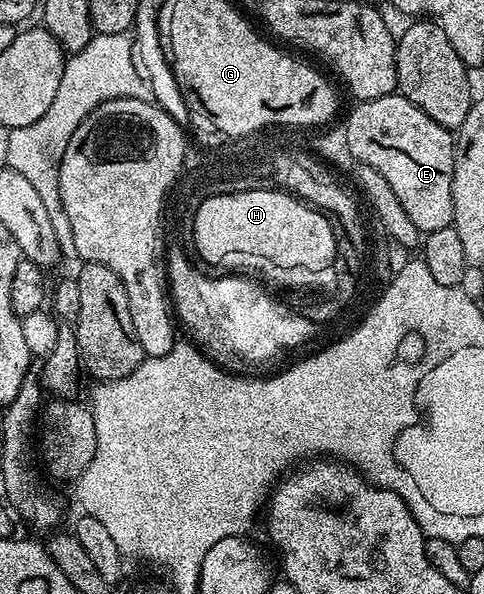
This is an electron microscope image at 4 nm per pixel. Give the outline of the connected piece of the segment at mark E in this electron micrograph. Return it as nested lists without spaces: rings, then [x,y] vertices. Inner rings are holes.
[[[396,92],[389,96],[381,96],[377,100],[359,102],[356,110],[347,118],[347,150],[355,157],[356,163],[364,162],[369,168],[377,168],[385,180],[389,180],[389,188],[393,188],[397,200],[401,200],[401,208],[409,215],[409,220],[417,224],[424,235],[432,234],[437,228],[452,225],[453,216],[453,164],[455,163],[455,140],[452,131],[447,130],[437,120],[429,120],[417,104],[405,100]]]

